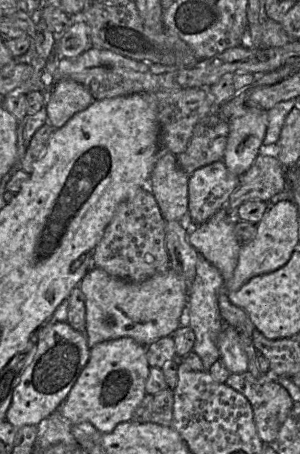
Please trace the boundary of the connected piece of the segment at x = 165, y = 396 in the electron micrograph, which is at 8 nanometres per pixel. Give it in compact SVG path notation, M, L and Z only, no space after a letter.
M170 388L156 394L146 394L134 410L131 421L172 427L173 403L173 390Z

